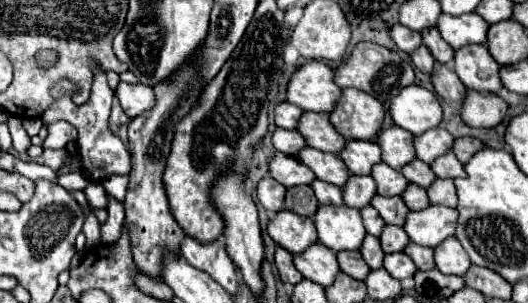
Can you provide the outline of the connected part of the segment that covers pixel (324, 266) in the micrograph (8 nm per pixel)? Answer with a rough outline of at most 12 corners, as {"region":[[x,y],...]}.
{"region":[[315,243],[293,255],[297,271],[323,287],[341,271],[337,253]]}

